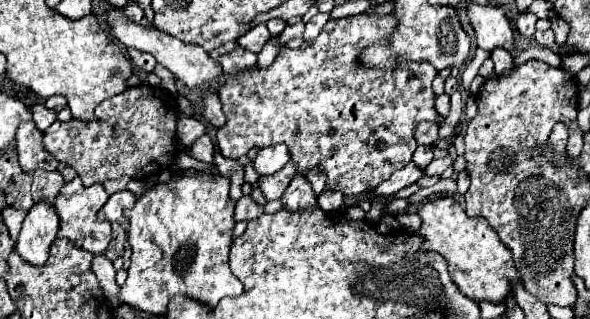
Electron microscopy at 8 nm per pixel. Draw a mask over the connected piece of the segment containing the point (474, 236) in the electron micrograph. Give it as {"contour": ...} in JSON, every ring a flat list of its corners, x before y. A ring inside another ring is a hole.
{"contour":[[436,196,418,208,422,226,418,234,424,238,422,250,438,252,448,260,448,270,460,292,476,302,504,302,512,292,514,282,520,280,514,268,512,252,500,242,498,234,484,218,470,218,452,196]]}

